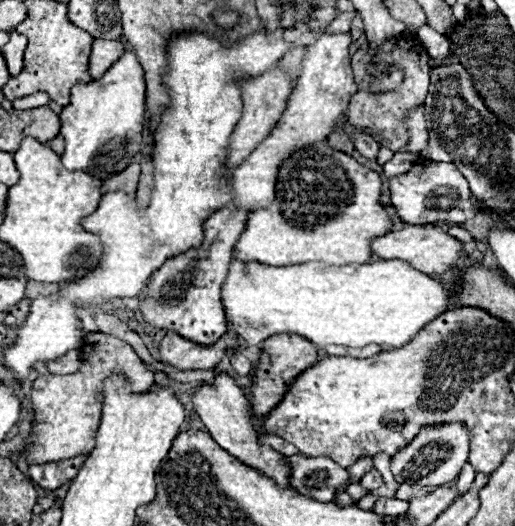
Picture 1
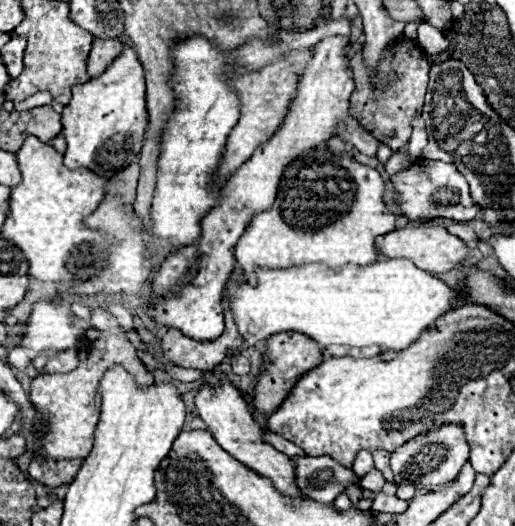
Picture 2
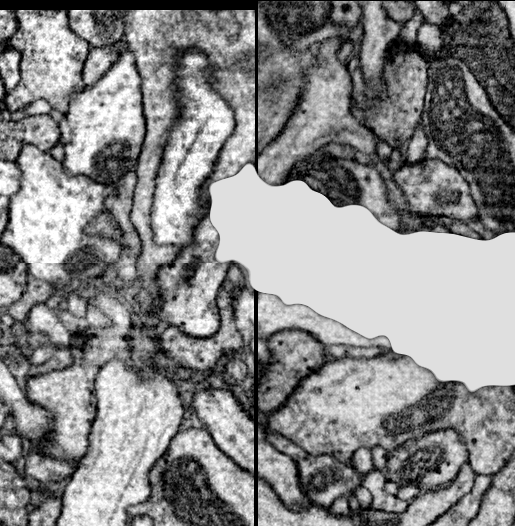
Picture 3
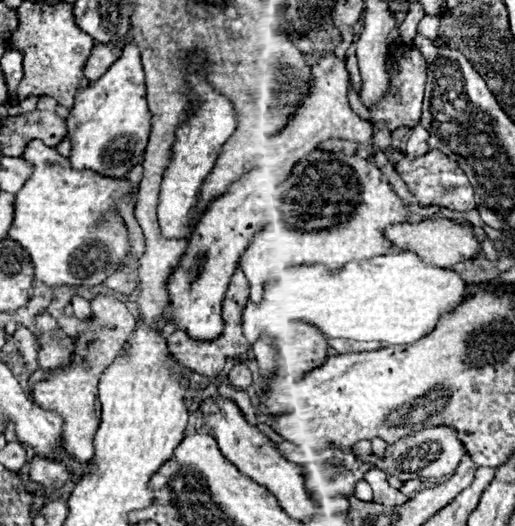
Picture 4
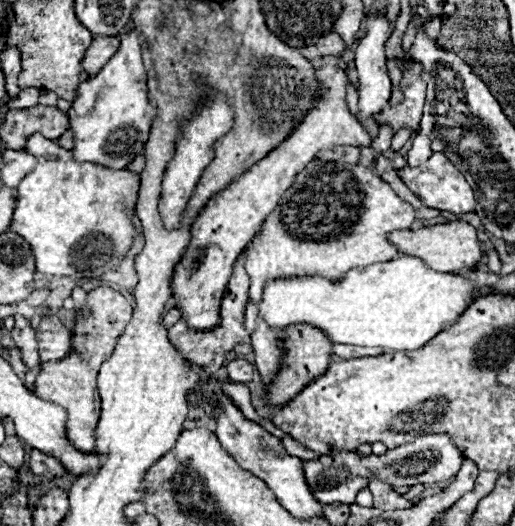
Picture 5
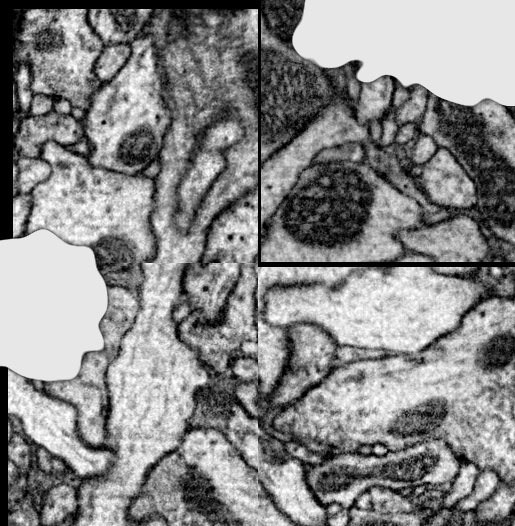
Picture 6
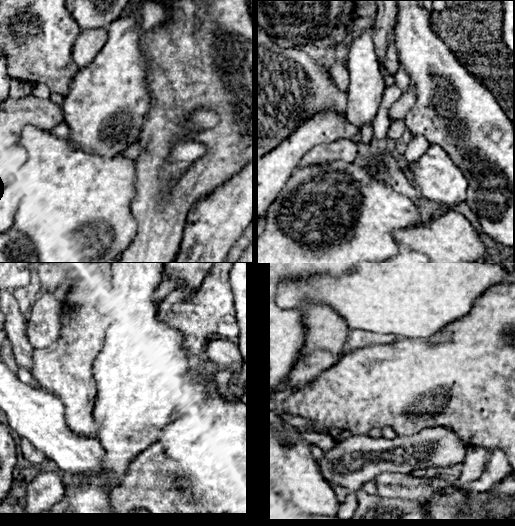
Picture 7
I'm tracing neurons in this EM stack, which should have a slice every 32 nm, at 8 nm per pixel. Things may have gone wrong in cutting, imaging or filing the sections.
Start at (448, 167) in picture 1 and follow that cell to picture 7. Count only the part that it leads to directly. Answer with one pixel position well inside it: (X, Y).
(439, 179)

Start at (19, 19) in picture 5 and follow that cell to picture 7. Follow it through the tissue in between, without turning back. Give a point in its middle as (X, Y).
(34, 30)

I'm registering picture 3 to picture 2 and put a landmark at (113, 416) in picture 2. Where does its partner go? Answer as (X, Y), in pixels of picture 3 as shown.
(109, 416)

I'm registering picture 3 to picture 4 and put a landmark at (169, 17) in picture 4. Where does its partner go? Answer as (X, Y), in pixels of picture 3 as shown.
(165, 20)

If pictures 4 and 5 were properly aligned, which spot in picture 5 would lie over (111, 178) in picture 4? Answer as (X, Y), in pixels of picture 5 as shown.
(110, 172)

